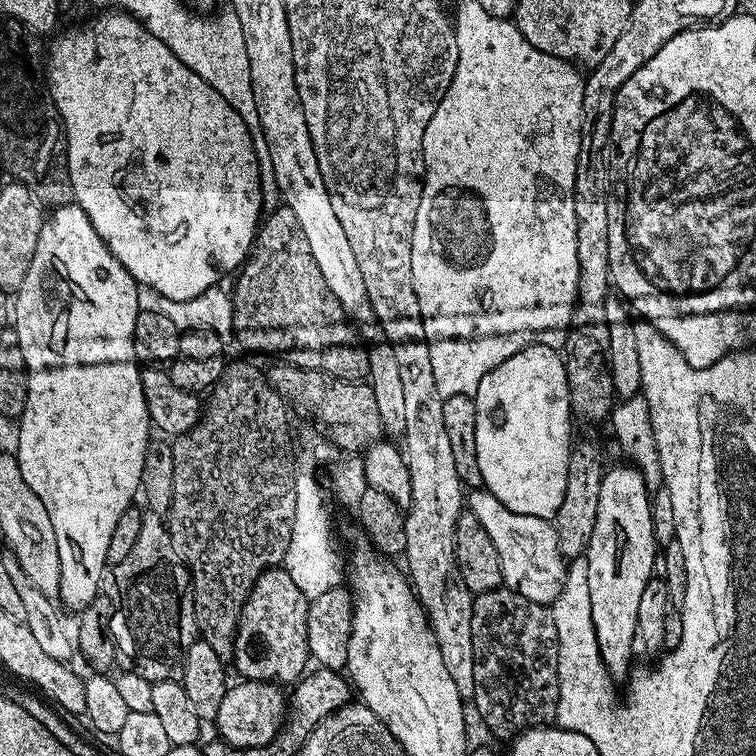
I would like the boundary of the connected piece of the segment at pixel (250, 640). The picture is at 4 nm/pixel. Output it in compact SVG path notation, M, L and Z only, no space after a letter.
M283 566L266 568L252 583L252 588L240 607L240 617L236 622L236 641L230 657L231 663L236 663L244 680L296 682L305 675L309 667L307 664L310 664L306 642L308 602L302 590L294 586L294 581Z

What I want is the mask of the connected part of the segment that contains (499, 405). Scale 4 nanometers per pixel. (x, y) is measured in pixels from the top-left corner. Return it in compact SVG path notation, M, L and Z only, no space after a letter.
M545 344L526 346L506 358L506 362L494 366L494 370L490 370L490 374L478 382L474 399L478 414L476 453L478 470L482 470L484 479L483 487L514 514L530 514L543 520L552 520L558 506L562 506L562 494L566 494L568 455L574 450L574 417L568 401L568 379L563 355Z

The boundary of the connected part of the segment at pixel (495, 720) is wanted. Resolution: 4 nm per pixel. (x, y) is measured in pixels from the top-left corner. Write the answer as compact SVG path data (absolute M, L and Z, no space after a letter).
M498 587L489 592L475 593L472 602L472 617L470 618L470 634L474 642L474 694L471 696L471 703L476 703L476 712L484 719L484 724L496 736L508 736L515 738L530 728L548 726L556 719L556 707L560 697L560 683L558 682L558 630L554 626L551 607L530 602L530 598L522 598L522 594L512 592L506 587Z

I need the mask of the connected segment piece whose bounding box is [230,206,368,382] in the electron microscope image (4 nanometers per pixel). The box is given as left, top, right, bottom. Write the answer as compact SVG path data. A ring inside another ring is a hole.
M277 206L272 213L263 217L257 227L256 239L252 241L252 251L247 260L235 273L236 285L230 288L232 297L232 330L235 343L240 343L248 352L268 352L272 348L272 336L268 331L285 336L300 352L312 352L312 360L321 372L328 372L340 380L360 382L368 375L368 354L362 347L344 348L356 340L357 329L344 315L342 306L334 298L330 286L326 286L326 278L322 278L322 270L318 270L318 262L304 241L302 230L294 218L294 210Z

